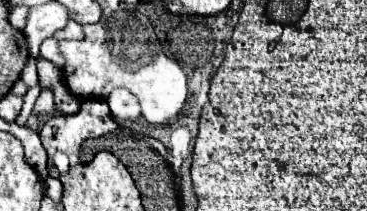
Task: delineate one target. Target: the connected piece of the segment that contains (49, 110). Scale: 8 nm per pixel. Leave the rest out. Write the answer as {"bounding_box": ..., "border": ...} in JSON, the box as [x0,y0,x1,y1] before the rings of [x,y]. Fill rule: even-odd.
{"bounding_box":[34,88,56,114],"border":[[[42,88],[42,94],[40,94],[40,98],[36,100],[36,104],[34,104],[34,110],[36,112],[40,112],[40,114],[54,114],[56,112],[56,102],[54,102],[54,96],[52,96],[52,92],[48,90],[48,88]]]}

